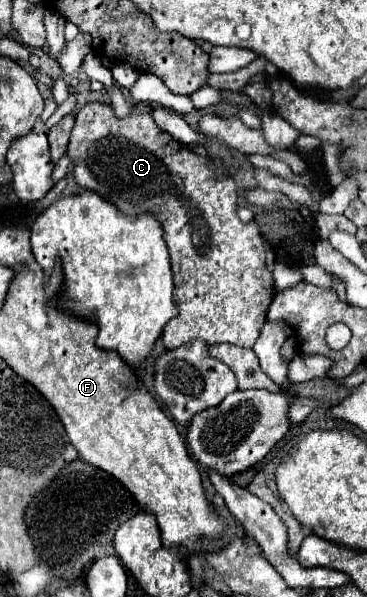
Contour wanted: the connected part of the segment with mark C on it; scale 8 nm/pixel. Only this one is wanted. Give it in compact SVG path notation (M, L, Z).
M89 102L77 116L71 132L67 156L73 164L73 178L81 188L93 190L103 198L111 198L123 214L151 212L159 218L165 230L165 242L171 254L175 304L179 314L171 318L163 330L163 342L175 350L191 340L205 340L207 344L227 342L241 348L251 348L267 320L267 308L273 300L273 262L275 252L259 234L255 222L243 224L237 216L237 186L233 178L215 178L209 162L173 140L153 120L153 108L147 104L133 104L133 114L117 118L109 104Z

